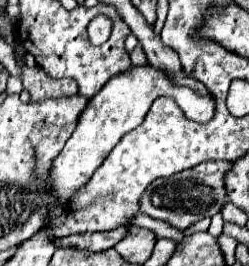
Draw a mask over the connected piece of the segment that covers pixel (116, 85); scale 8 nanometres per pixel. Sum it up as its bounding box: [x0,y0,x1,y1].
[46,65,215,221]

